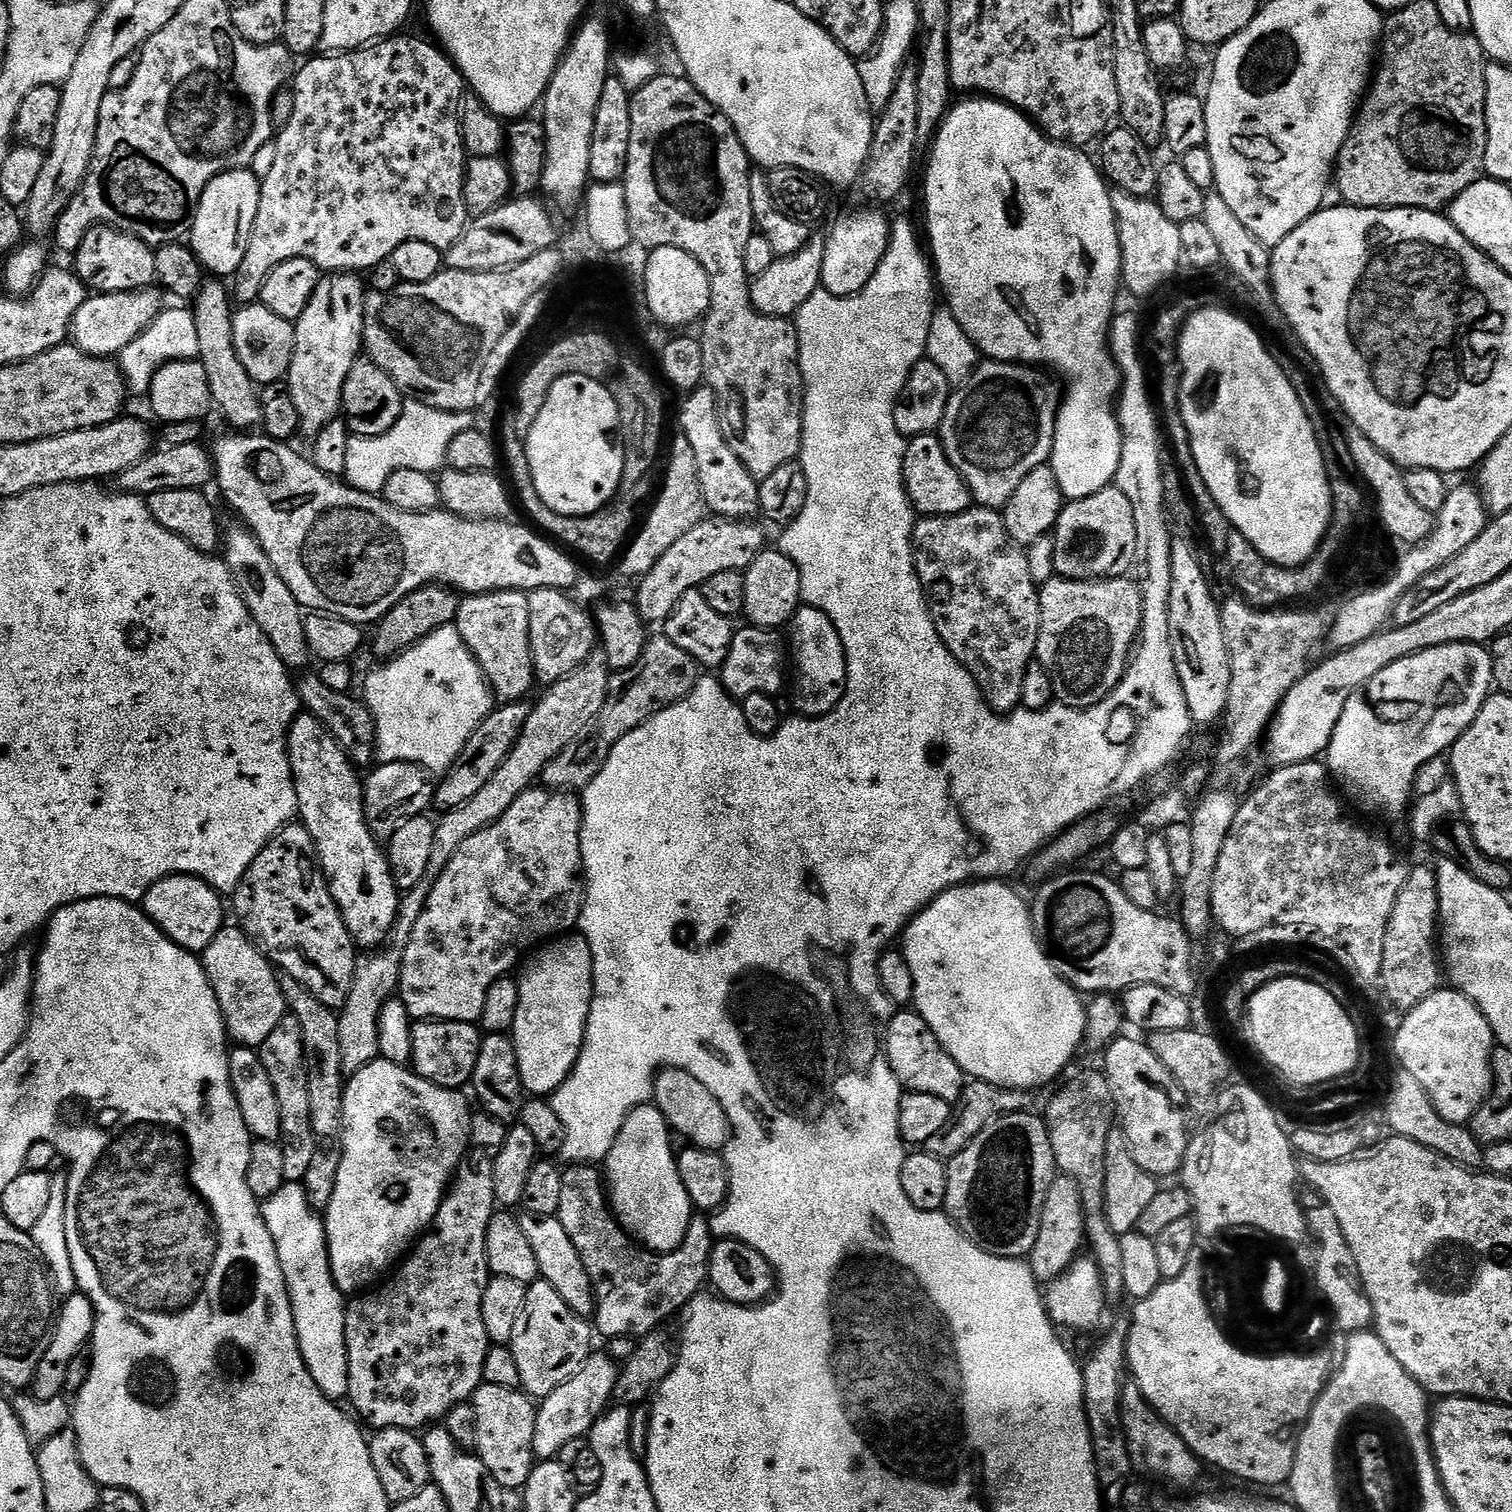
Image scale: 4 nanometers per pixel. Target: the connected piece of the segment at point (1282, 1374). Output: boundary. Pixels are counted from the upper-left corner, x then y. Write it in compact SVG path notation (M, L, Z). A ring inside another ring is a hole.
M1196 1255L1192 1256L1190 1260L1192 1264L1186 1262L1188 1272L1182 1270L1182 1274L1178 1274L1178 1278L1161 1282L1149 1297L1139 1301L1135 1305L1137 1308L1130 1312L1132 1329L1128 1331L1128 1359L1126 1364L1130 1369L1131 1379L1140 1387L1150 1407L1174 1431L1180 1433L1182 1439L1188 1443L1188 1447L1200 1457L1205 1465L1213 1464L1214 1467L1221 1468L1222 1471L1229 1472L1230 1475L1237 1476L1240 1480L1249 1480L1252 1484L1287 1485L1296 1461L1297 1429L1308 1419L1309 1414L1312 1413L1312 1407L1316 1405L1316 1401L1320 1399L1334 1375L1334 1364L1332 1368L1331 1362L1328 1361L1330 1352L1324 1347L1319 1350L1312 1350L1308 1360L1259 1360L1259 1358L1240 1356L1240 1352L1228 1348L1228 1343L1225 1340L1220 1340L1220 1332L1216 1332L1216 1328L1212 1328L1212 1320L1208 1316L1208 1312L1204 1312L1204 1299L1200 1293L1200 1272L1196 1272Z

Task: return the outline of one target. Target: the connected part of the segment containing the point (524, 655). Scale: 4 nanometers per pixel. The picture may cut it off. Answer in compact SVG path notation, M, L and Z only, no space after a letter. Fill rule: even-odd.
M477 592L461 599L454 627L484 671L492 695L500 702L520 702L534 685L530 650L530 602L527 592Z

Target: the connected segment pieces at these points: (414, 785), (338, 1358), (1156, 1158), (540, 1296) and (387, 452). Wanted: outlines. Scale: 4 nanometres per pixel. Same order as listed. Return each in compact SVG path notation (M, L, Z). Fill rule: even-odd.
M406 762L377 763L367 773L363 786L364 820L377 838L392 836L396 825L401 820L425 815L434 804L433 781L430 779L429 773L418 767L417 764L407 764Z
M285 1182L278 1194L263 1201L262 1211L266 1230L270 1230L270 1238L274 1238L278 1262L286 1278L296 1337L306 1370L310 1370L310 1378L314 1378L318 1390L322 1390L326 1398L343 1401L350 1386L346 1358L346 1296L332 1277L325 1217L310 1206L303 1183Z
M1124 1039L1113 1040L1102 1056L1102 1071L1110 1082L1119 1127L1132 1148L1134 1162L1138 1162L1146 1174L1157 1178L1172 1176L1175 1172L1177 1175L1183 1169L1190 1139L1188 1120L1180 1109L1180 1087L1143 1039Z
M536 1280L533 1284L527 1285L526 1306L522 1306L522 1314L518 1314L518 1322L514 1322L514 1334L510 1345L514 1354L514 1362L518 1362L518 1374L520 1375L520 1388L529 1397L543 1398L550 1395L562 1382L569 1380L574 1373L586 1362L586 1358L592 1355L594 1345L594 1328L585 1317L574 1314L566 1302L558 1295L558 1290L550 1286L550 1282Z
M409 399L400 411L398 422L386 434L381 436L352 436L346 446L346 466L343 479L359 492L373 494L383 493L386 478L394 474L394 470L422 470L423 472L439 473L446 464L446 450L450 450L450 442L466 430L474 427L474 416L470 412L447 412L426 406L422 402Z

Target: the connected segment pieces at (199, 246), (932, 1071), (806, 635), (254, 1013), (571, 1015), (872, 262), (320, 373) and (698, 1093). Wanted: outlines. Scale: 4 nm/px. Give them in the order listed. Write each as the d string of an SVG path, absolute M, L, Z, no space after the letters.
M236 168L233 172L223 172L206 186L196 208L196 216L192 220L190 247L192 253L200 259L200 267L205 273L216 278L231 278L236 275L238 266L242 266L242 258L246 258L246 246L250 242L250 230L254 230L254 214L258 214L260 201L259 175L255 176L248 168Z
M897 1011L883 1029L882 1047L884 1057L888 1059L890 1070L896 1075L901 1089L934 1094L934 1098L949 1102L955 1102L962 1094L966 1083L963 1070L958 1066L958 1062L954 1062L954 1058L950 1058L950 1054L946 1054L946 1050L940 1045L938 1038L934 1038L930 1026L926 1026L919 1012Z
M801 606L790 621L790 664L796 667L796 681L791 681L792 704L801 716L825 716L834 711L844 697L844 681L848 678L848 663L844 643L830 618L822 610Z
M225 926L216 935L214 942L210 942L210 946L206 946L206 950L202 954L202 963L206 978L218 998L218 1006L224 1015L224 1027L229 1037L237 1045L259 1049L260 1044L266 1042L266 1038L270 1038L274 1026L278 1026L278 1022L282 1022L282 1018L286 1015L280 976L272 961L253 944L252 939L245 934L243 928Z
M565 934L553 939L551 942L545 943L539 950L533 951L531 955L527 957L523 968L524 973L518 976L520 986L518 990L518 1014L512 1023L510 1035L516 1047L516 1053L518 1054L518 1070L520 1071L522 1082L524 1083L525 1093L531 1094L536 1098L548 1098L551 1097L558 1086L562 1086L564 1079L572 1073L572 1069L575 1068L576 1060L580 1056L580 1051L584 1045L584 1035L588 1029L588 1015L590 1014L590 1006L592 1005L592 955L590 954L590 946L584 936L579 934Z
M864 210L844 216L829 232L824 241L824 261L822 262L823 291L835 296L852 296L860 292L874 278L874 270L882 262L888 249L889 217L884 217L880 210Z
M333 272L321 275L314 298L302 310L294 327L294 354L286 383L298 409L300 432L315 438L326 422L337 419L346 378L362 352L364 343L364 298L366 284L359 275Z
M683 1066L665 1067L653 1083L652 1095L656 1109L666 1118L669 1129L684 1134L691 1147L711 1152L727 1149L732 1139L732 1127L726 1118L726 1110L722 1110L722 1102L718 1102L694 1074L686 1074Z

